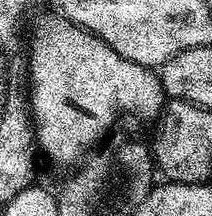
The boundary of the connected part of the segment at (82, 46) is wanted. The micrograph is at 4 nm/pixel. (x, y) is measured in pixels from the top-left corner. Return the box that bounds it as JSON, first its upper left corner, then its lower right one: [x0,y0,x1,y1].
[30,25,165,164]

